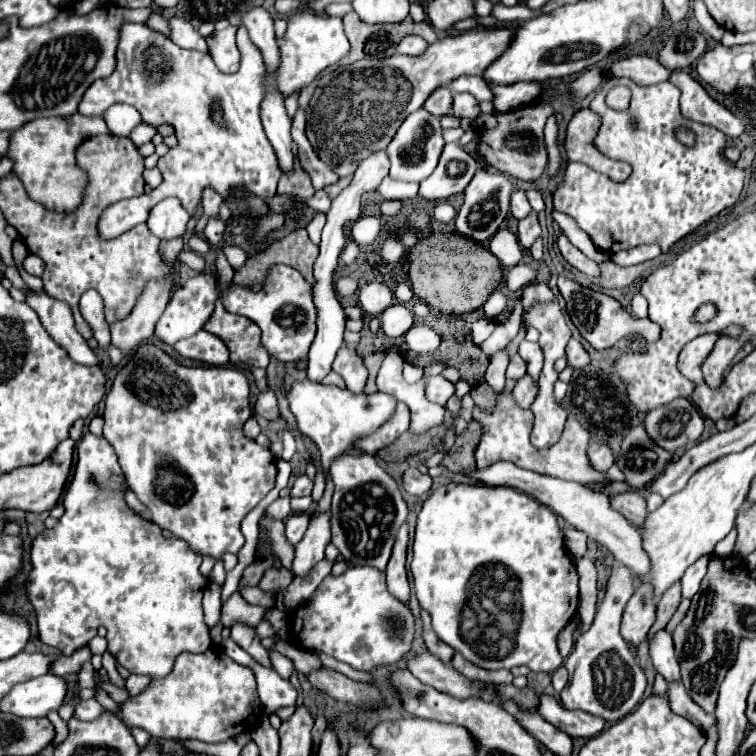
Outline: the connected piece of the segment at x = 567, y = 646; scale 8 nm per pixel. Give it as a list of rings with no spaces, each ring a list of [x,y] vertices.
[[[576,614],[566,626],[564,626],[564,630],[560,632],[560,636],[558,636],[558,644],[560,644],[560,652],[562,652],[562,656],[566,658],[568,654],[570,654],[570,650],[572,650],[572,644],[574,644],[574,632],[576,632],[576,626],[580,624],[580,614]]]

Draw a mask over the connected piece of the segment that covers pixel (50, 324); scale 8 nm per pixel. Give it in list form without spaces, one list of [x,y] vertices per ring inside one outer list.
[[[24,292],[26,304],[38,314],[42,326],[48,330],[48,334],[68,352],[68,356],[78,364],[96,366],[98,360],[94,352],[88,348],[86,340],[78,334],[74,326],[74,316],[68,304],[48,296],[46,292]]]

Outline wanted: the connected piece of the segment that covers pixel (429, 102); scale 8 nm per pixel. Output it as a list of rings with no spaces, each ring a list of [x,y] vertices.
[[[436,88],[434,92],[430,92],[422,108],[434,116],[444,116],[450,112],[450,106],[452,106],[452,92],[448,88]]]

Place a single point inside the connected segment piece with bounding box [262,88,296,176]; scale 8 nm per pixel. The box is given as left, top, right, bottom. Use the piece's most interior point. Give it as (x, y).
(276, 123)

